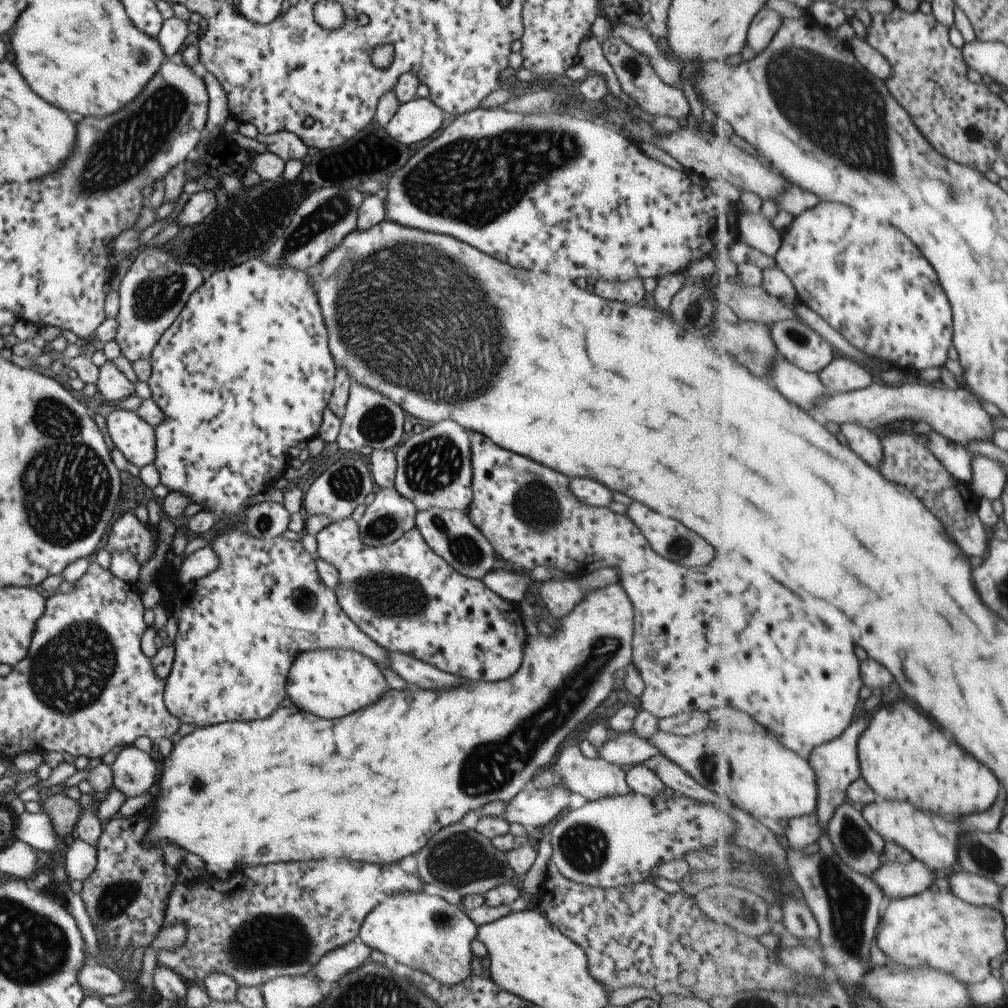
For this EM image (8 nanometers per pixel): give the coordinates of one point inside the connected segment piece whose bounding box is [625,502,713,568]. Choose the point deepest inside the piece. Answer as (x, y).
(669, 539)

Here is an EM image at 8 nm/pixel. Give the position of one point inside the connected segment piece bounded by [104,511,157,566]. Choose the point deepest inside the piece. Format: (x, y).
(127, 534)

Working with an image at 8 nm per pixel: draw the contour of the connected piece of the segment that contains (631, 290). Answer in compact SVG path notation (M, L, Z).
M597 279L593 284L593 292L605 300L621 300L625 304L639 304L645 296L642 282L641 279L631 279L620 283Z

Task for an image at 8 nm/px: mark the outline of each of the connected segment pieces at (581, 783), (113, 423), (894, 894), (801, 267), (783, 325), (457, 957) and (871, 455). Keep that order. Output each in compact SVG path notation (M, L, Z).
M577 745L559 747L554 756L554 762L549 768L557 779L562 780L570 792L581 794L587 801L594 801L609 795L624 795L630 791L621 767L605 762L599 757L586 758L583 752L577 750Z
M111 409L105 414L109 438L119 452L130 462L141 468L151 464L155 458L154 428L135 411Z
M913 859L910 863L886 861L871 878L879 883L889 902L929 890L936 877L931 867L919 859Z
M821 202L815 208L810 208L802 215L794 218L791 226L783 233L783 244L775 259L779 268L793 281L797 292L799 292L799 301L823 316L835 330L839 330L845 336L847 341L859 348L859 350L863 350L863 353L867 353L870 357L875 357L885 363L889 362L889 365L893 364L895 368L903 370L907 374L909 371L941 367L947 362L947 352L953 346L953 316L951 316L949 298L947 298L947 294L945 294L945 290L943 290L943 286L941 286L941 282L937 278L935 268L929 264L929 260L911 242L911 238L907 234L903 234L899 228L895 228L893 224L889 224L889 222L883 222L883 224L881 222L871 222L863 214L853 212L851 206L841 204L841 202Z
M797 319L776 322L771 328L771 334L778 346L779 357L810 373L821 372L838 355L822 334Z
M403 891L386 896L367 913L358 937L371 950L391 956L395 962L451 986L469 974L469 963L473 958L469 942L474 940L476 928L460 905L452 905L437 895L421 891Z
M843 424L843 434L847 436L851 448L865 458L865 462L873 468L883 464L884 444L881 436L875 431L858 424Z

